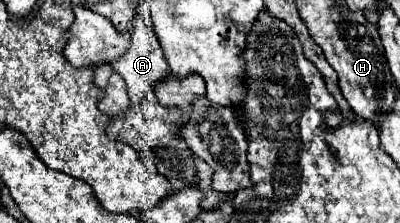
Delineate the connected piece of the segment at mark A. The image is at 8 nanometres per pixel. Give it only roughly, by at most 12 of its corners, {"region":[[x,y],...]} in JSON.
{"region":[[151,25],[131,29],[113,63],[133,105],[169,75]]}

